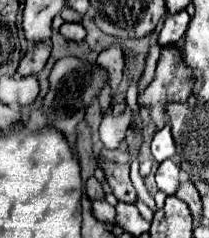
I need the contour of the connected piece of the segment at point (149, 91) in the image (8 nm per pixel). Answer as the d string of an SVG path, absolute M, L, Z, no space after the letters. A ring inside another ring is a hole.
M163 47L153 81L139 93L139 107L147 107L157 129L167 123L165 103L185 103L193 93L193 69L185 65L179 47Z

